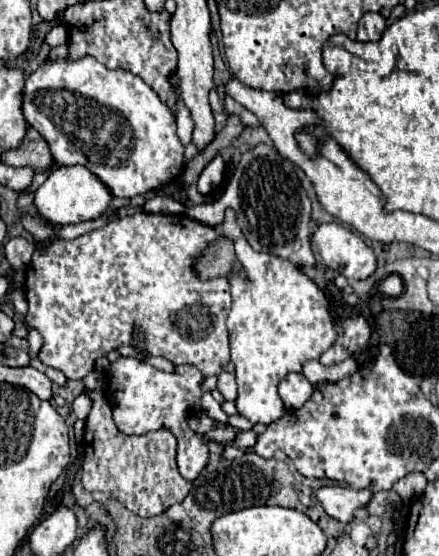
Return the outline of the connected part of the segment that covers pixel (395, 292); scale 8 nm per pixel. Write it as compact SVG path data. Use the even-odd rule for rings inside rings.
M392 273L388 277L384 277L380 283L378 283L378 293L382 297L398 297L402 291L404 291L404 285L402 285L402 277Z

